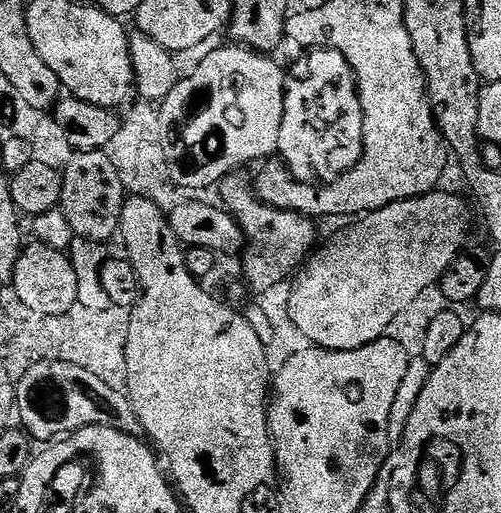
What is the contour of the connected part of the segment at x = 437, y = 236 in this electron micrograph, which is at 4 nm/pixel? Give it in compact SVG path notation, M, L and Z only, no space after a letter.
M439 192L389 203L362 219L352 220L348 229L333 234L312 252L294 274L288 295L287 314L300 338L308 337L311 340L308 342L320 349L360 349L384 336L387 328L430 285L438 286L442 282L443 272L464 248L471 217L466 203L457 194Z

